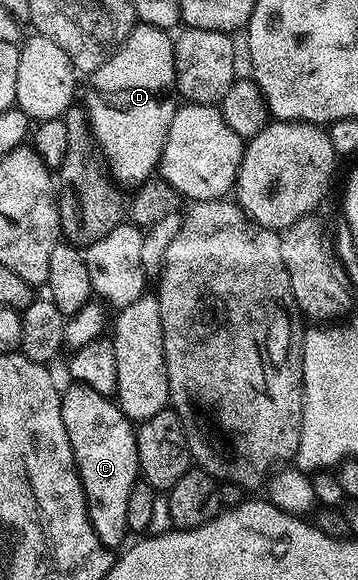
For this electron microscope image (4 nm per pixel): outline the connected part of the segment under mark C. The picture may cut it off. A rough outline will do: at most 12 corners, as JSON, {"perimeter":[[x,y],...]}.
{"perimeter":[[71,382],[60,417],[102,544],[130,531],[136,427],[111,396]]}

